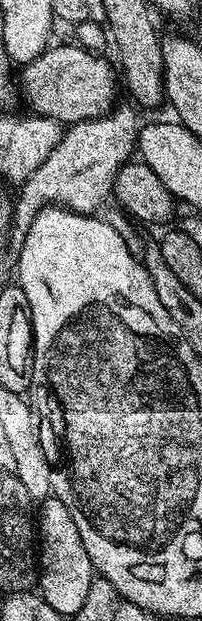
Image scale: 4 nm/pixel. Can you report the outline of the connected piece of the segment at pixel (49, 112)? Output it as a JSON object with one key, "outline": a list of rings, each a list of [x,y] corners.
{"outline":[[[77,44],[47,46],[46,51],[40,56],[36,56],[21,67],[21,101],[27,102],[37,117],[51,118],[63,124],[102,118],[114,108],[114,97],[117,96],[118,90],[120,94],[120,82],[116,77],[115,67],[110,67],[102,56],[101,53],[87,50],[86,47]]]}

